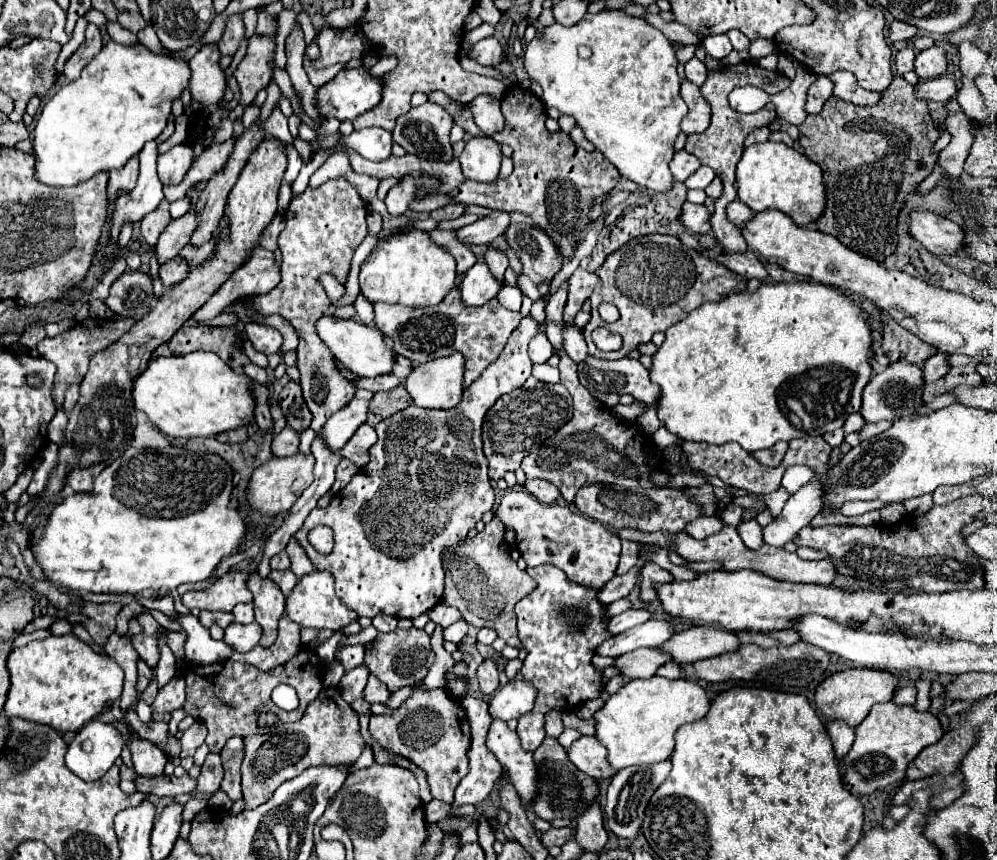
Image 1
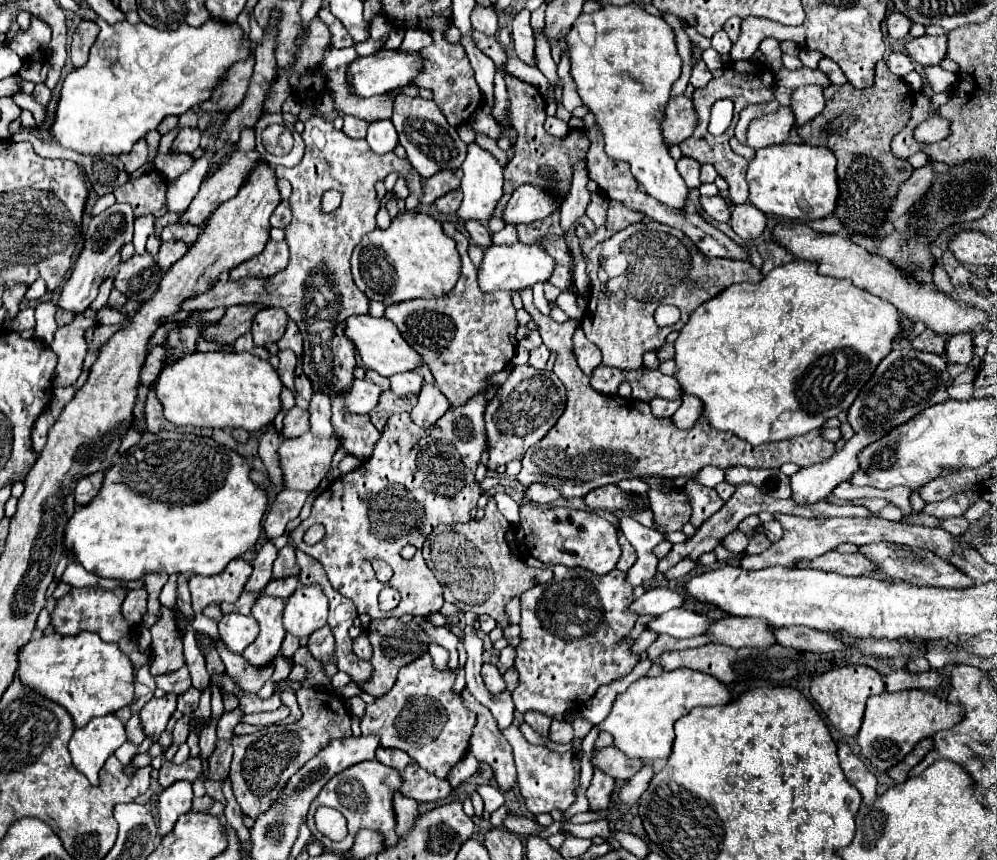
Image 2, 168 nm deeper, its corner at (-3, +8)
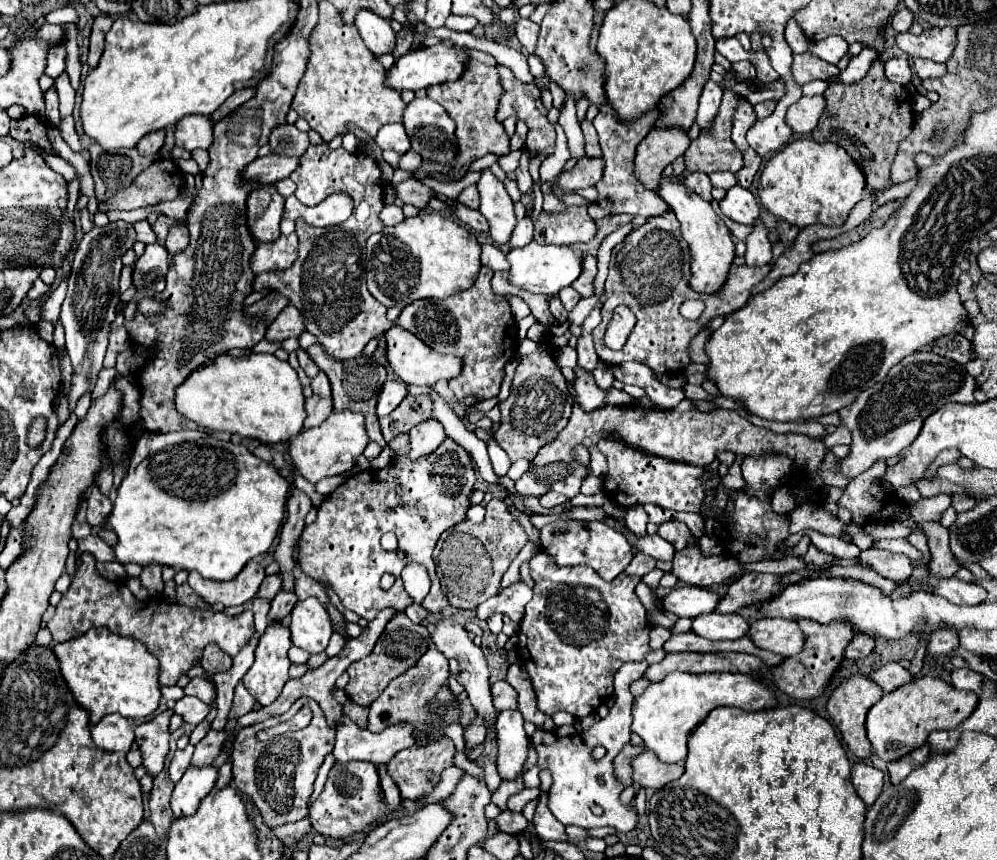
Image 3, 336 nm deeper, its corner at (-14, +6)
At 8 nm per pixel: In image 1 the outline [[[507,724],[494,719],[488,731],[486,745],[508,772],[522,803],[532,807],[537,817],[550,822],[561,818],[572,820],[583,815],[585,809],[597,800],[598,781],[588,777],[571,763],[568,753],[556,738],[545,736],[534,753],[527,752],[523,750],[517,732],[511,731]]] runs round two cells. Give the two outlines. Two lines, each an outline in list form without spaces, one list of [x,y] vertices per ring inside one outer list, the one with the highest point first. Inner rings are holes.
[[[494,719],[488,731],[486,745],[508,772],[522,803],[531,807],[539,790],[534,755],[523,750],[517,732],[511,731],[507,724]]]
[[[545,736],[541,745],[532,753],[538,772],[539,790],[531,807],[537,817],[545,821],[578,818],[583,815],[585,809],[589,808],[597,800],[599,794],[598,781],[579,771],[571,763],[568,753],[563,748],[556,738]]]

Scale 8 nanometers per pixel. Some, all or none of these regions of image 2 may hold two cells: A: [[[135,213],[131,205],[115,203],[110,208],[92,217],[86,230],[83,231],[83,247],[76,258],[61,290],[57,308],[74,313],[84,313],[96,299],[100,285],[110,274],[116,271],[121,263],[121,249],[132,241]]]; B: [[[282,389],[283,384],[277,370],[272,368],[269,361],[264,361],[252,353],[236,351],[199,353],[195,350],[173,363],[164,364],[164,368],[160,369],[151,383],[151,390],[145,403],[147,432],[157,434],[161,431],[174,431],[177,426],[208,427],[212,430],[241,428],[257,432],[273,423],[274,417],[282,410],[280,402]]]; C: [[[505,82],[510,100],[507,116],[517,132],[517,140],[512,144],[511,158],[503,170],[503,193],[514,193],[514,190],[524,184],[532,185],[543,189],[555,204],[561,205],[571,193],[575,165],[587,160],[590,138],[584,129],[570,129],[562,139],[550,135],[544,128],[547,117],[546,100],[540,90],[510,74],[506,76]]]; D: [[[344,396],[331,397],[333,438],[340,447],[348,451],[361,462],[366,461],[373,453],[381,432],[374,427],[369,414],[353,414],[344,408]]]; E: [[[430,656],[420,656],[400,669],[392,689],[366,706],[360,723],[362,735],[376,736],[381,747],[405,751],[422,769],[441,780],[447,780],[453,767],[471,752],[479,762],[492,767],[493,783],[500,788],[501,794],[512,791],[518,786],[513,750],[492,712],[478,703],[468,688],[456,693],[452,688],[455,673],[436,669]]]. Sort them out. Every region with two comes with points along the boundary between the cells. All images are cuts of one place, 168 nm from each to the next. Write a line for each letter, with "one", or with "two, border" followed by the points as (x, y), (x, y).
A: one
B: two, border (152, 389), (161, 405), (162, 414), (176, 426)
C: one
D: one
E: two, border (460, 693), (462, 702), (476, 716), (476, 722), (469, 738), (469, 751)

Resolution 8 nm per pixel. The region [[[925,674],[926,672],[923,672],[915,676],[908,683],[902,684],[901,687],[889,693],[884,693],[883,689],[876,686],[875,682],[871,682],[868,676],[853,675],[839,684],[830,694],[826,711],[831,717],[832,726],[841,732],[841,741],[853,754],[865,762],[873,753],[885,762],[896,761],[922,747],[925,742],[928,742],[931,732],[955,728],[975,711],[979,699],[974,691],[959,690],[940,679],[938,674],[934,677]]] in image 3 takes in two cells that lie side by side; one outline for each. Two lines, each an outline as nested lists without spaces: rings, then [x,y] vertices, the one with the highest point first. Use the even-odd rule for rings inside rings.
[[[923,672],[901,687],[884,693],[867,713],[866,731],[872,754],[878,755],[885,762],[901,759],[922,747],[933,731],[957,727],[977,708],[979,699],[974,691],[959,690],[940,679],[938,674],[934,677],[925,674]]]
[[[853,675],[843,681],[830,694],[827,706],[827,713],[831,717],[832,726],[836,727],[842,737],[841,741],[862,761],[867,762],[872,755],[872,746],[867,739],[866,716],[869,709],[883,697],[884,692],[881,687],[871,682],[868,676]]]

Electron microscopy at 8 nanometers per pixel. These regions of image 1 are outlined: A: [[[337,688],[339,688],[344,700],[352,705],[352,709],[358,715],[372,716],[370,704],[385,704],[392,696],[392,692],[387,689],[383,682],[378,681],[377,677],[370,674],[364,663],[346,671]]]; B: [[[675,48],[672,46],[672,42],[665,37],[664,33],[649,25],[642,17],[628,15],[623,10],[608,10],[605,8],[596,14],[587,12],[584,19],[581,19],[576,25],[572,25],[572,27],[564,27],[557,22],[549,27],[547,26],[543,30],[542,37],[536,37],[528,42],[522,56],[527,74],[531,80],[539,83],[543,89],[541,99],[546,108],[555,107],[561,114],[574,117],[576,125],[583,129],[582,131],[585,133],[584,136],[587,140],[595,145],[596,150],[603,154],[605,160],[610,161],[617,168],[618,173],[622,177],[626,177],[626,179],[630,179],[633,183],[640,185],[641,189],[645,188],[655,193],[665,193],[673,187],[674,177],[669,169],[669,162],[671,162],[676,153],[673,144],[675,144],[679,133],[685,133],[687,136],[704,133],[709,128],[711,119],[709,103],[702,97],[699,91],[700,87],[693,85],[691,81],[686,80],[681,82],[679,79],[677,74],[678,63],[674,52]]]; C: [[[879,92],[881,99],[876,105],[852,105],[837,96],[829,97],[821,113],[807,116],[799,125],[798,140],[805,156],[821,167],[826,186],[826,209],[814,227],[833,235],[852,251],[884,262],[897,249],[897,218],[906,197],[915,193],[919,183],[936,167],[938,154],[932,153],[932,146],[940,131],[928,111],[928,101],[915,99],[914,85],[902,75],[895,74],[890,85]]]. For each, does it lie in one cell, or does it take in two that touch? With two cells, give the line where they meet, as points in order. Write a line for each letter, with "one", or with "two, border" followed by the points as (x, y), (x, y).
A: two, border (370, 674), (362, 689), (362, 696), (370, 703)
B: two, border (682, 82), (679, 86), (679, 96), (687, 109), (680, 119), (680, 132)
C: one

